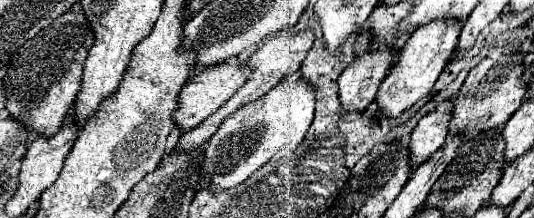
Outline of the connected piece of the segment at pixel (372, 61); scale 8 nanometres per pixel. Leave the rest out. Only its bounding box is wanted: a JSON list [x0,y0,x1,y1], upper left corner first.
[338,35,396,113]

